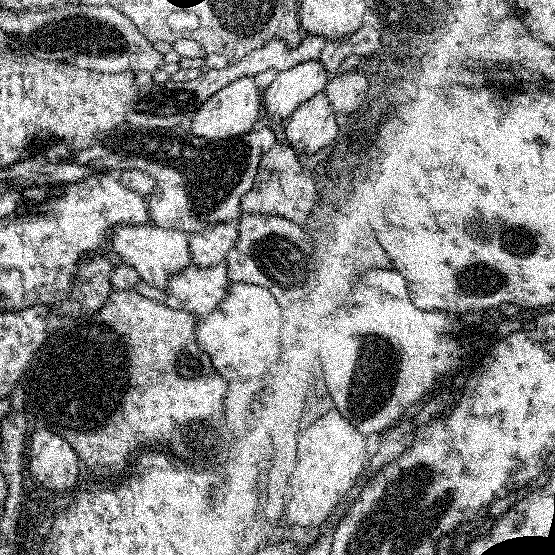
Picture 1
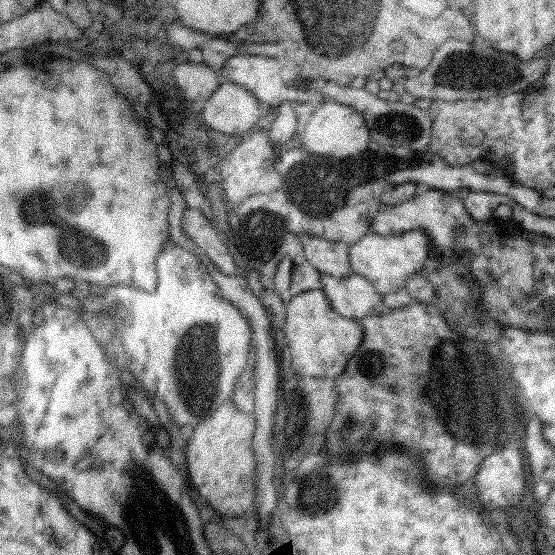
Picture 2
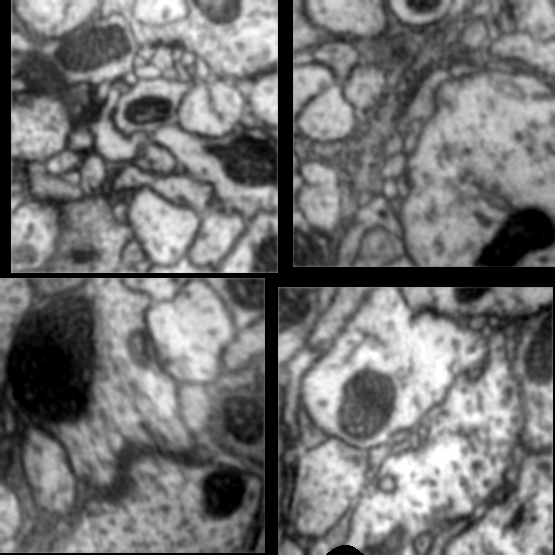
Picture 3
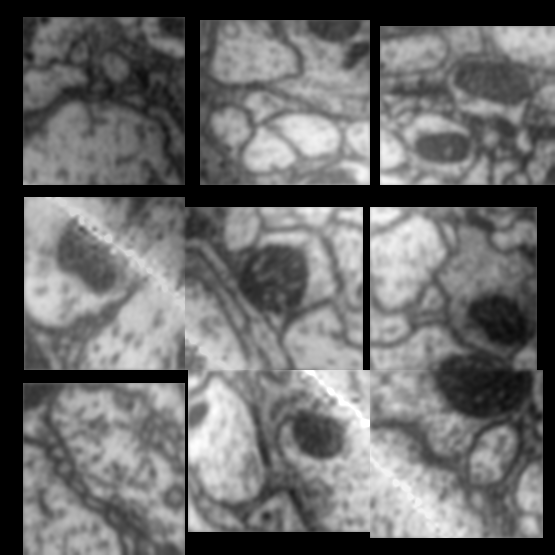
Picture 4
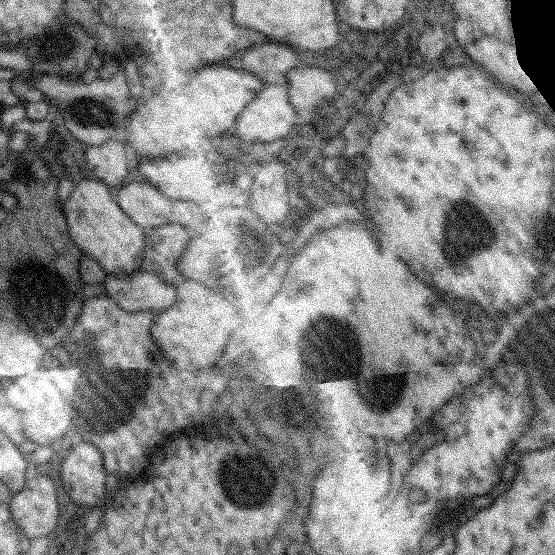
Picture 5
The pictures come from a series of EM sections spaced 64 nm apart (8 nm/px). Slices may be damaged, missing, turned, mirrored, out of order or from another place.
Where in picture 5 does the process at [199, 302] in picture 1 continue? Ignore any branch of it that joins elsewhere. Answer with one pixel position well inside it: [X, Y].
[146, 291]

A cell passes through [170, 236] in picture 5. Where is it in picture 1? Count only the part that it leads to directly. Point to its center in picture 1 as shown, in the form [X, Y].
[209, 248]

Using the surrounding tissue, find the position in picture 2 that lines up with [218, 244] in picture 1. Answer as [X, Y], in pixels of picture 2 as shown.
[317, 256]

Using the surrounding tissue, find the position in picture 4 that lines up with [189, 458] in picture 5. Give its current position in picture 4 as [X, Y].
[380, 443]

